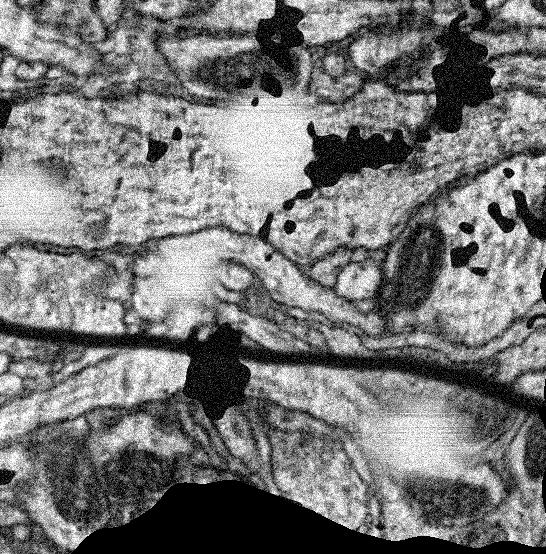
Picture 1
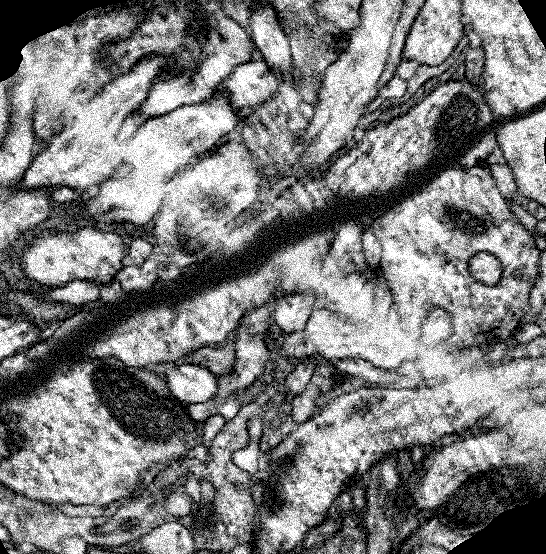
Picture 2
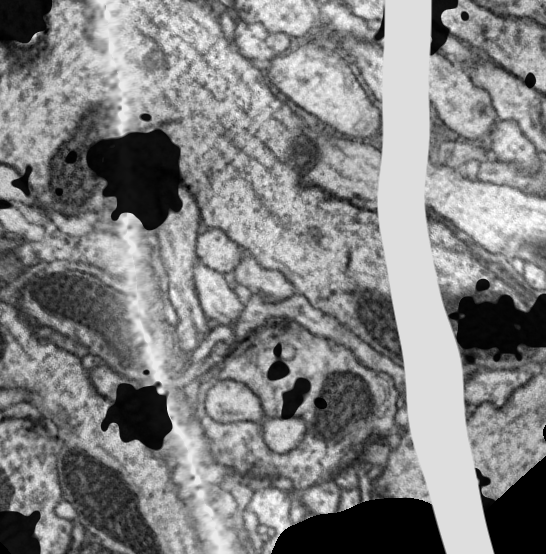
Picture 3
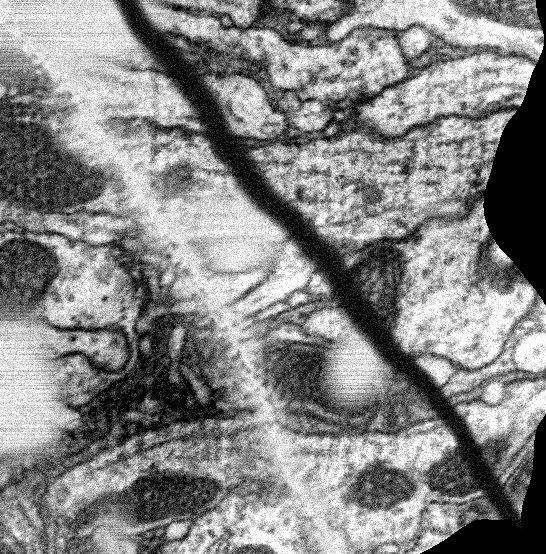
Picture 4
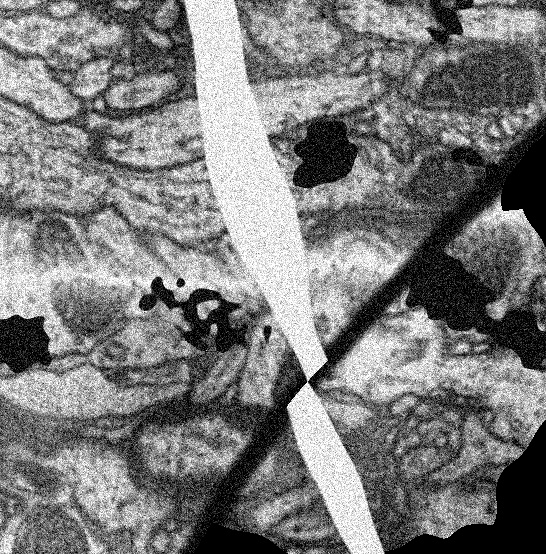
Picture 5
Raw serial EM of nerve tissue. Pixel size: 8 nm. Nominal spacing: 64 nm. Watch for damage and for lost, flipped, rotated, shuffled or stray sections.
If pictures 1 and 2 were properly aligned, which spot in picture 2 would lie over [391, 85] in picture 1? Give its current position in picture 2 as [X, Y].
[97, 297]

